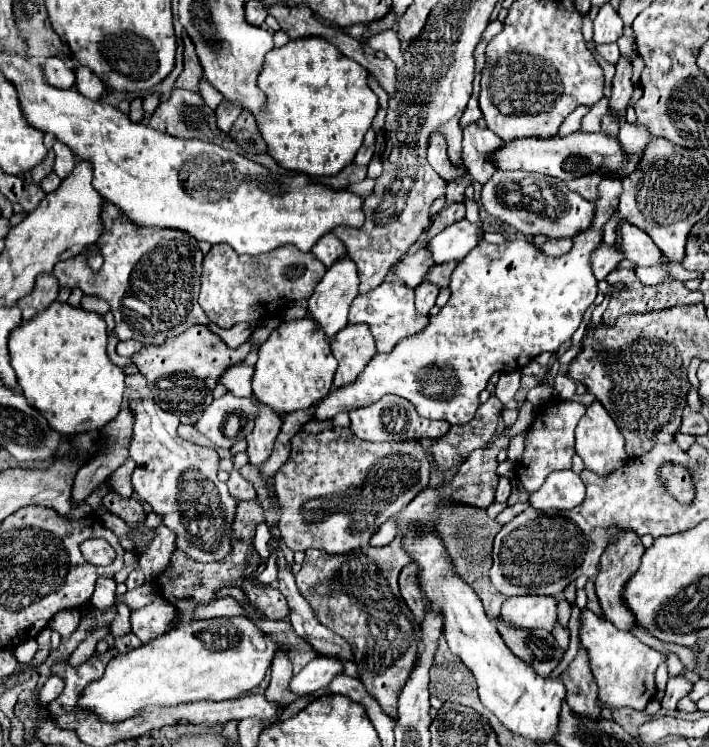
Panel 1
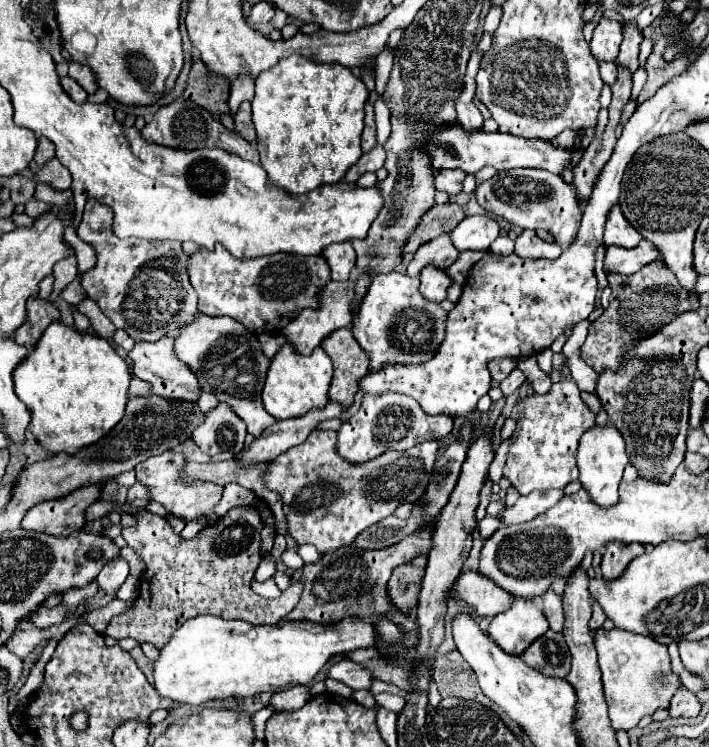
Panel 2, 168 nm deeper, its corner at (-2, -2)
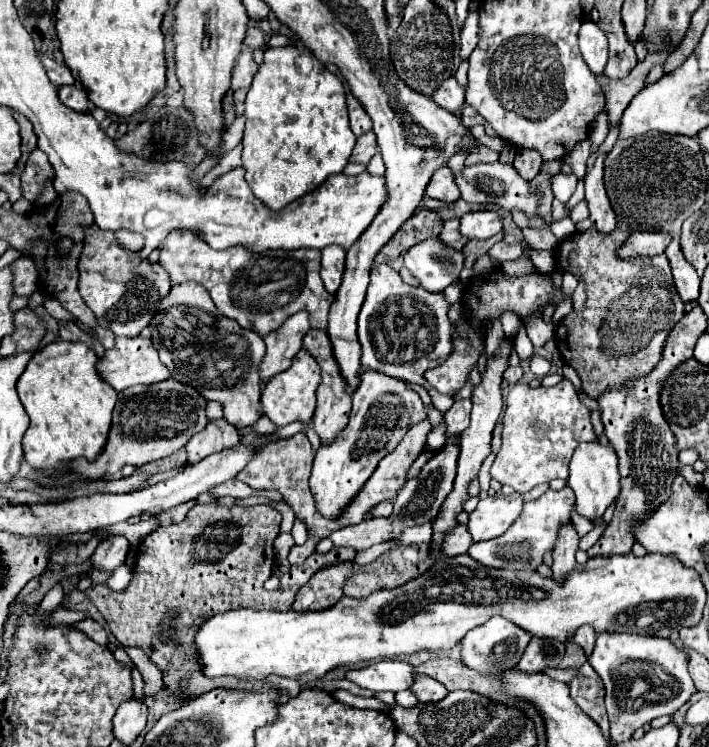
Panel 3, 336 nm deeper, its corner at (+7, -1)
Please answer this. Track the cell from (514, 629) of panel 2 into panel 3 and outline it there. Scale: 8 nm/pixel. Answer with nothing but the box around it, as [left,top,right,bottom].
[462,616,532,674]

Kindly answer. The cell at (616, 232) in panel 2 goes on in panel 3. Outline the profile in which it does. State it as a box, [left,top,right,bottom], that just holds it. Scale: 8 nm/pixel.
[586,156,616,234]

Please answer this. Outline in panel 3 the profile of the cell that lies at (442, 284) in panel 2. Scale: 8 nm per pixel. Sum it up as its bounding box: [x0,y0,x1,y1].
[404,238,462,292]

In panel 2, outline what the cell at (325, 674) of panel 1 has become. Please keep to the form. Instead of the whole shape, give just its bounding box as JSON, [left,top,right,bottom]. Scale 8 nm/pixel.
[329,659,375,689]

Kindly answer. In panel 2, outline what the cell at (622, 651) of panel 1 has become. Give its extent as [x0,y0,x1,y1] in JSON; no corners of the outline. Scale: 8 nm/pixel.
[595,629,681,731]

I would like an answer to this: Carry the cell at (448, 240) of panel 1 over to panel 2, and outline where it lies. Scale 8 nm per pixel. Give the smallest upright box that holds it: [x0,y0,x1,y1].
[451,215,499,251]

